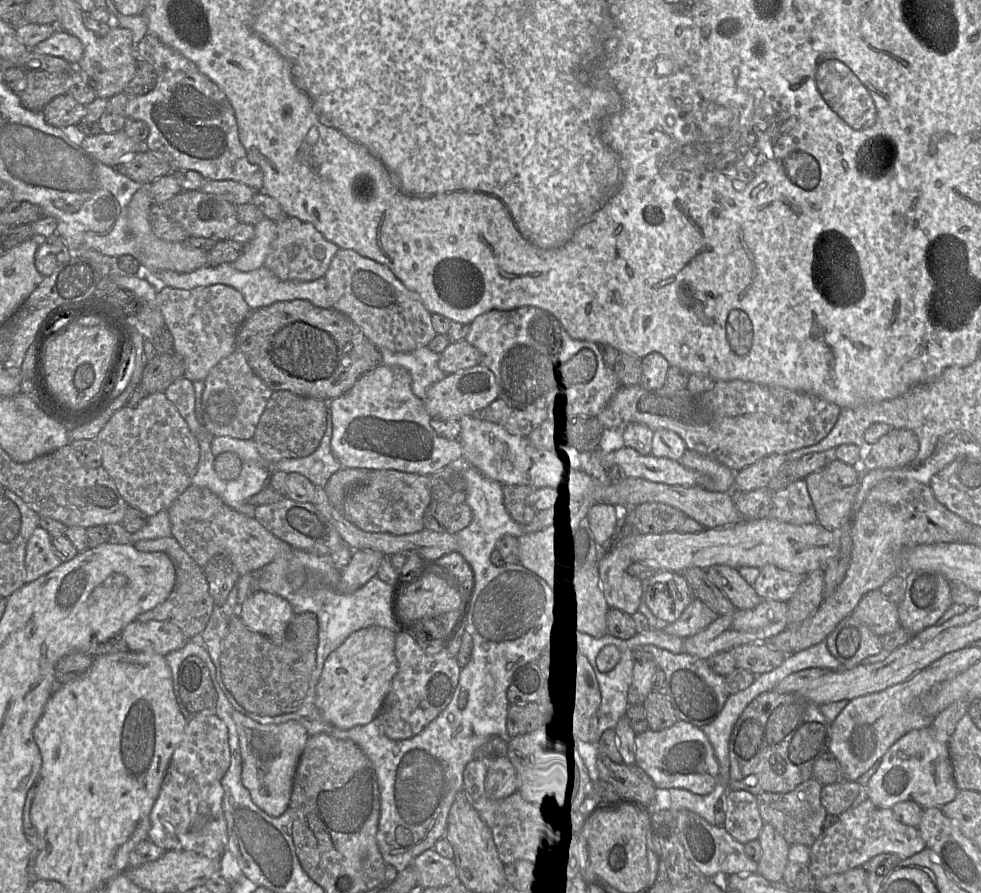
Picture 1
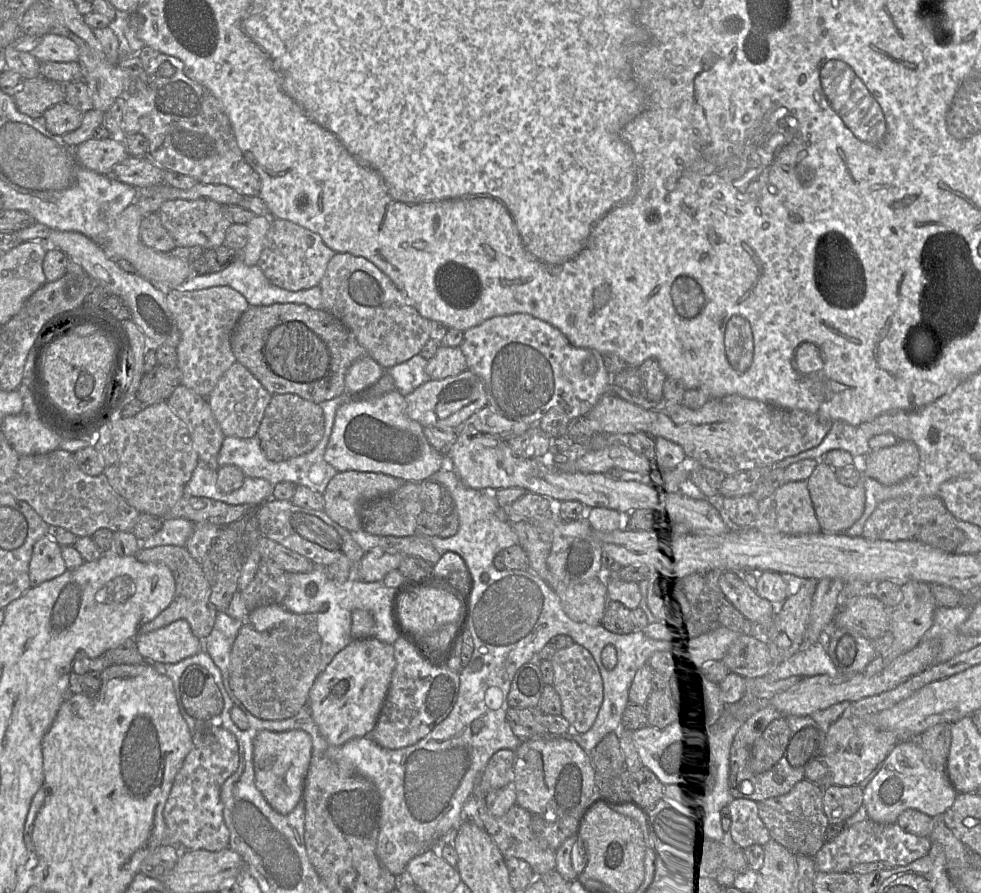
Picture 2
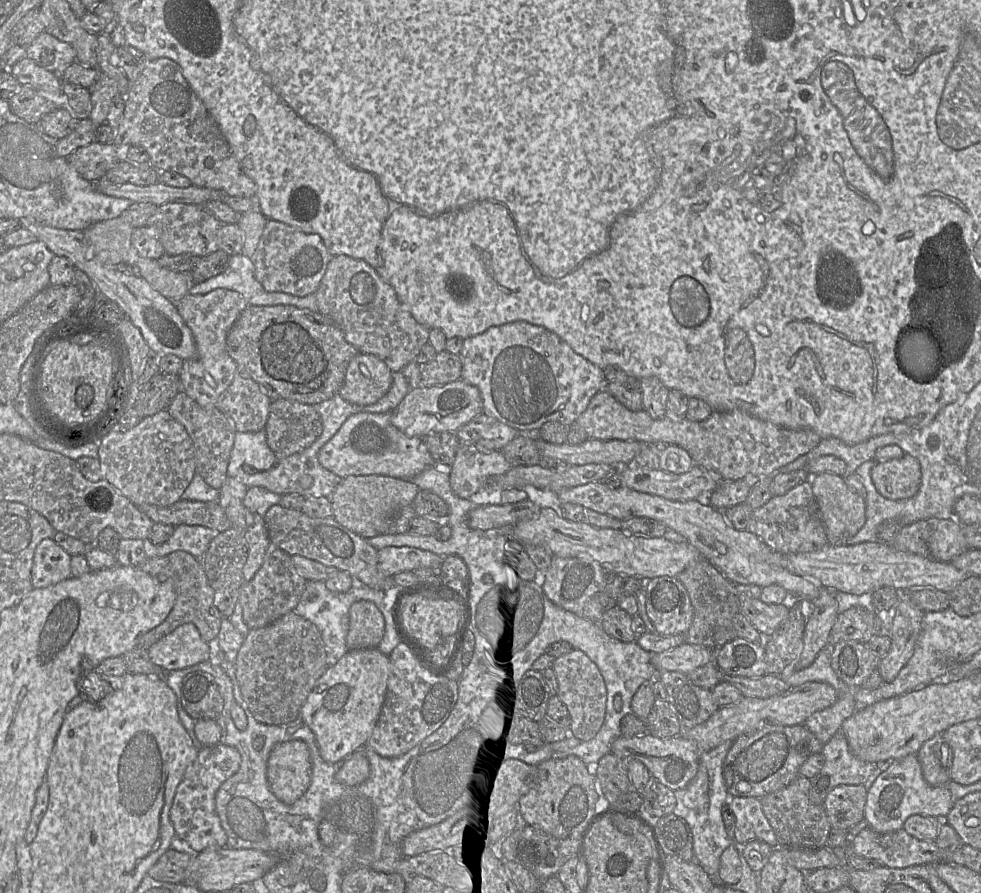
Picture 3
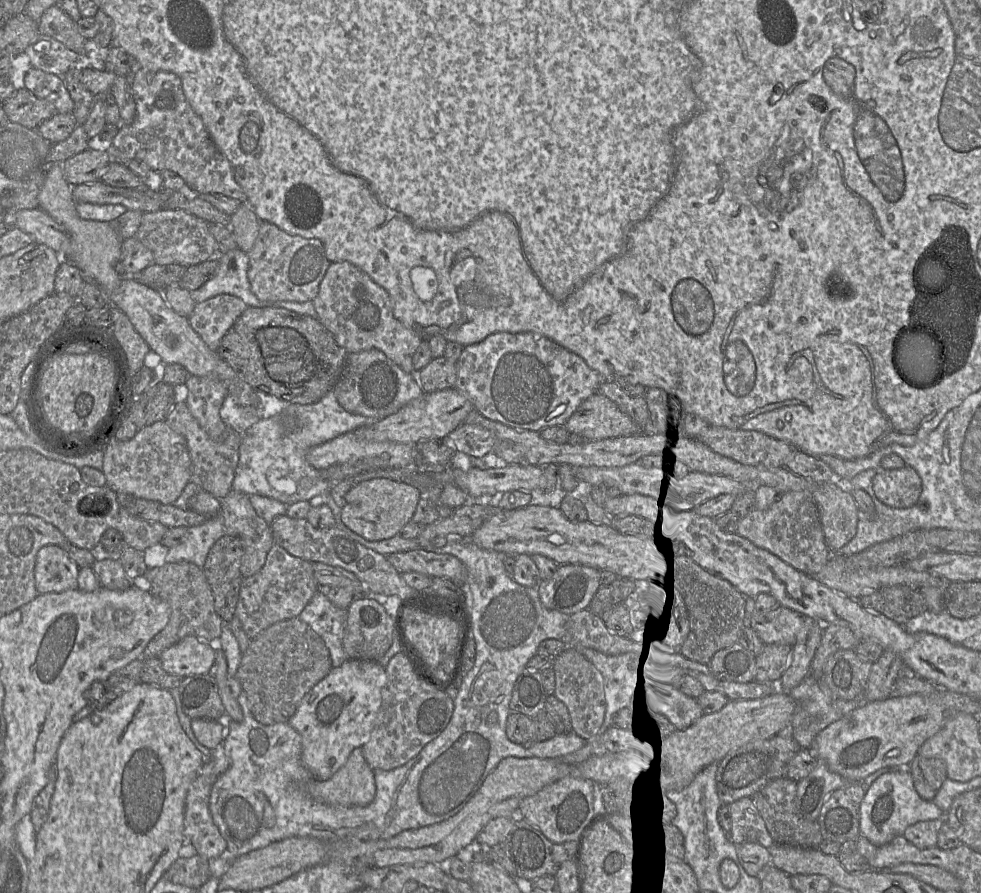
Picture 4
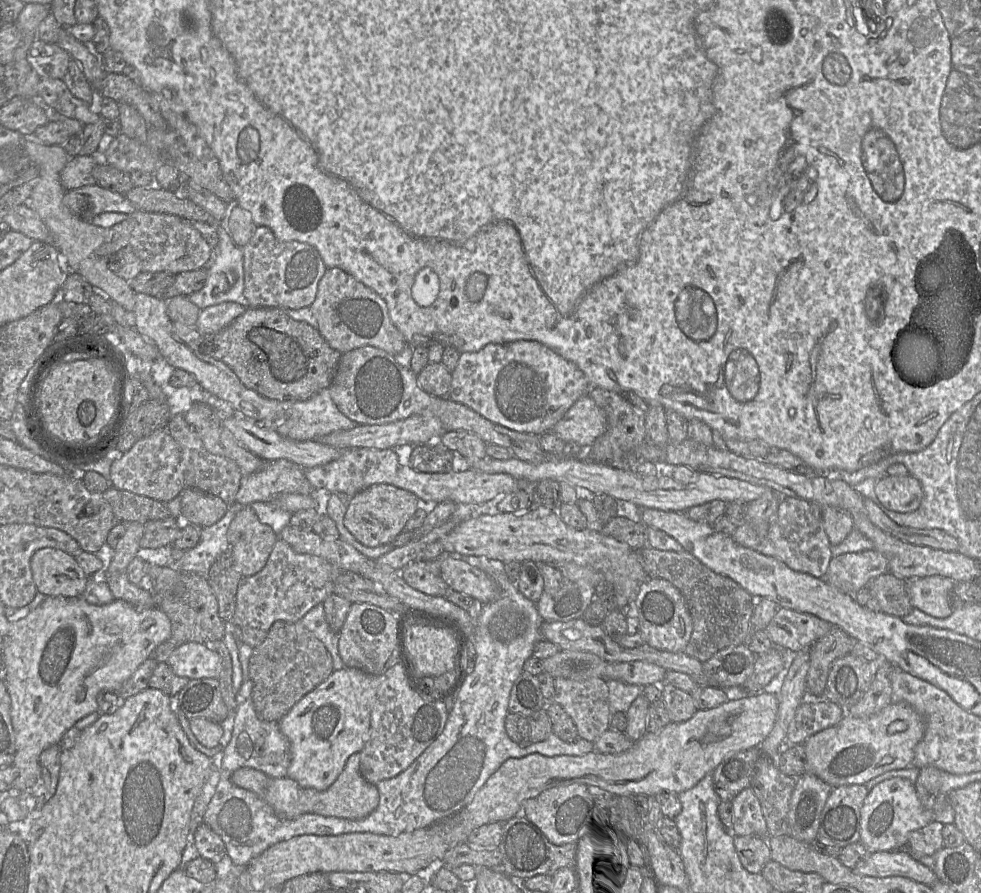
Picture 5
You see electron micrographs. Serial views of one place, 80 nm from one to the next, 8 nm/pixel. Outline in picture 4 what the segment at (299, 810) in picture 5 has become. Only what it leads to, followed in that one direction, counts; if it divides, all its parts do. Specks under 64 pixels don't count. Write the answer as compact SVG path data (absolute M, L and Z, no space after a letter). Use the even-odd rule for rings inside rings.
M363 747L355 748L346 763L325 781L310 779L308 793L328 805L367 806L376 795L374 773L364 758Z

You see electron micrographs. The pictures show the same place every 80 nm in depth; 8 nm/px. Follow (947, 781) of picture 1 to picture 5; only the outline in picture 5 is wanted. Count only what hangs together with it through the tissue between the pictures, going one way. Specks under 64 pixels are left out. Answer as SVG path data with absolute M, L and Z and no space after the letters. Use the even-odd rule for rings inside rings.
M900 777L884 780L869 791L861 808L860 843L869 854L902 850L913 831L932 821L933 811L924 809L912 781Z

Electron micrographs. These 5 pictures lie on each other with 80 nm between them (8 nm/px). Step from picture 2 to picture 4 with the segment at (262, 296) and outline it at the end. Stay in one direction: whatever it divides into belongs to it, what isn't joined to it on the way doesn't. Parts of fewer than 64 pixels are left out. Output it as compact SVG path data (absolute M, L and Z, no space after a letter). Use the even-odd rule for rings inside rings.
M239 248L218 254L219 269L215 277L198 289L190 291L192 299L203 302L219 294L239 297L249 307L278 307L292 312L316 318L317 312L313 301L262 301L251 291L247 272L249 257Z

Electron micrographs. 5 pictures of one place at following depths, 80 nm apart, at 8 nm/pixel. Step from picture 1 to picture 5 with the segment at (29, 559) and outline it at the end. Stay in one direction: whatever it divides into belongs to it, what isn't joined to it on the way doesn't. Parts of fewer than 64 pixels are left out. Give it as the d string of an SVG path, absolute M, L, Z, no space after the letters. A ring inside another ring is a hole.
M55 548L37 550L30 566L37 591L45 596L81 597L89 578L74 556Z

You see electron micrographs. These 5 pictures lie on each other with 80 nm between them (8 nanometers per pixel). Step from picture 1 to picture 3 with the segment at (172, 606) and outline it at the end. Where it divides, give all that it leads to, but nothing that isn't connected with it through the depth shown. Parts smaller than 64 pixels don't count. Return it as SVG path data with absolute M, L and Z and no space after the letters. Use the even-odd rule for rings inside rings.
M175 551L163 557L147 558L140 569L160 582L170 583L176 594L175 604L168 617L159 626L142 636L139 642L141 648L148 650L161 638L186 623L195 625L202 639L207 643L218 636L223 616L214 604L214 590L208 582L201 561L188 552Z

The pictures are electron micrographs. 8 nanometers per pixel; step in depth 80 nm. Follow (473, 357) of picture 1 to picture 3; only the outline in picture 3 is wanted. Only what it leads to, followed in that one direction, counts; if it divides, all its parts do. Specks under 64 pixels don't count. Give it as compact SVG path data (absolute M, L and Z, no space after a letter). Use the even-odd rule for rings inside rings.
M447 350L437 353L435 358L421 366L420 386L442 386L461 378L462 361L460 355Z

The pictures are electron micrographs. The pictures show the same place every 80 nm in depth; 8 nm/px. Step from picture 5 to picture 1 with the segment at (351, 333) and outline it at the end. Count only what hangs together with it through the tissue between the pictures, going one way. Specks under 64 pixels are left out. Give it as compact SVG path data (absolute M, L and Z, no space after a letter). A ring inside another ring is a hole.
M339 249L324 278L331 308L347 316L377 348L408 353L427 346L436 337L432 314L425 308L419 295L409 290L387 266L353 250Z

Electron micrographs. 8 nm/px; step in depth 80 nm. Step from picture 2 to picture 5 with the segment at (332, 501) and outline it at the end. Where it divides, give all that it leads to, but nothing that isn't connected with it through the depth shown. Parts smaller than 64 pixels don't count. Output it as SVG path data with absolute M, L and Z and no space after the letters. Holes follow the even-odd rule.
M374 484L350 498L344 525L364 546L378 547L392 543L420 507L420 500L411 492L390 484Z

